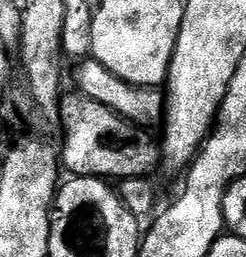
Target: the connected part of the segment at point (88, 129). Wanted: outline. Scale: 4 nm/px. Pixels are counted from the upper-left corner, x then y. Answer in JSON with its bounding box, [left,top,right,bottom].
[59,92,162,178]

